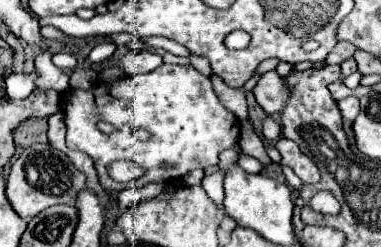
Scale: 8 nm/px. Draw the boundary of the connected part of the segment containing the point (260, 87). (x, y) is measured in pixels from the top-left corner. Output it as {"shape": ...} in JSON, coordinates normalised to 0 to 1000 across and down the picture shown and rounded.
{"shape":[[[696,291],[675,348],[664,356],[664,381],[680,413],[680,429],[711,470],[711,462],[732,462],[748,421],[759,413],[759,356],[748,356],[748,324],[722,291]]]}

